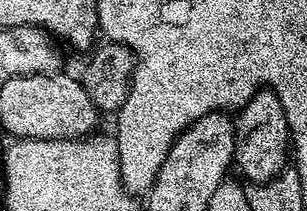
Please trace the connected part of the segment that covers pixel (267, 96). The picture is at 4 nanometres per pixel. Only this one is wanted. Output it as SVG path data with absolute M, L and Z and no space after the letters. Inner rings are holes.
M262 89L251 97L236 112L233 124L235 149L233 158L236 170L241 170L249 178L250 184L266 183L285 170L291 159L291 132L283 101L274 91ZM289 159L289 160L288 160Z

